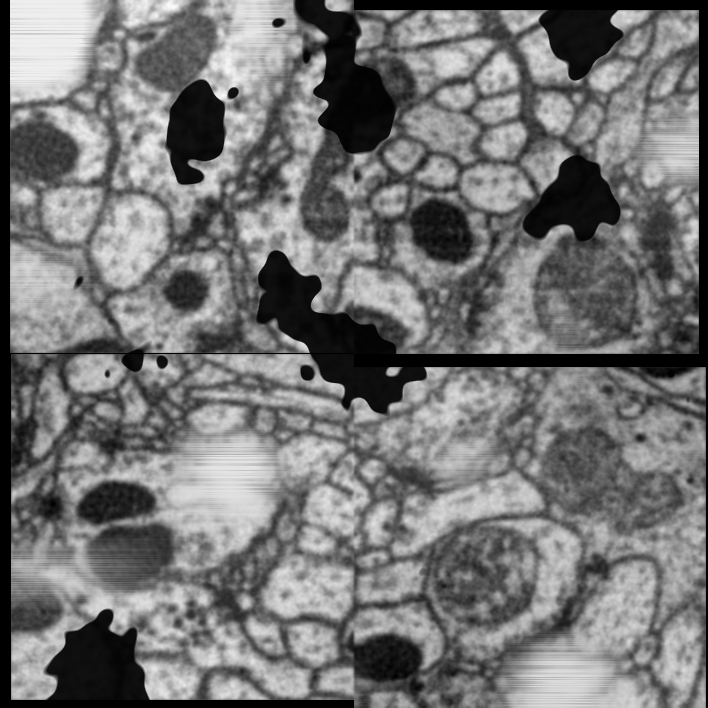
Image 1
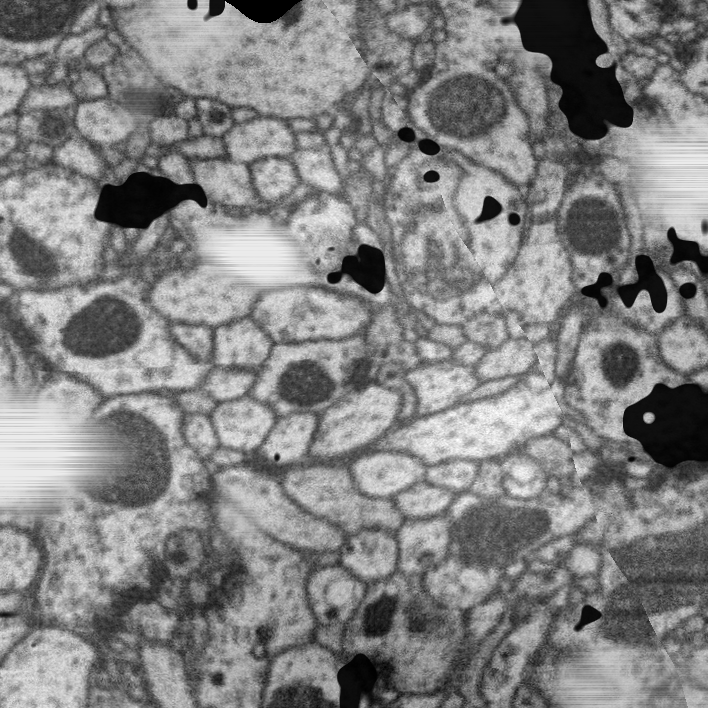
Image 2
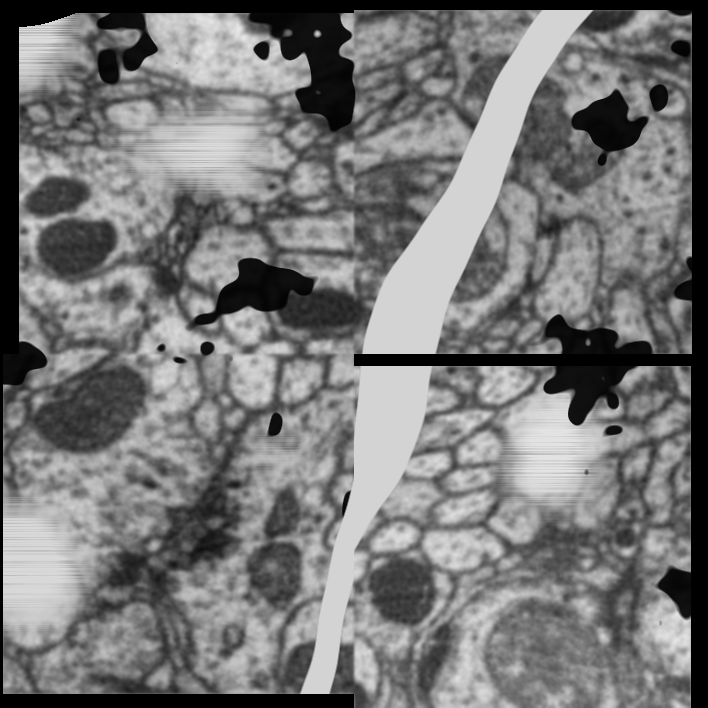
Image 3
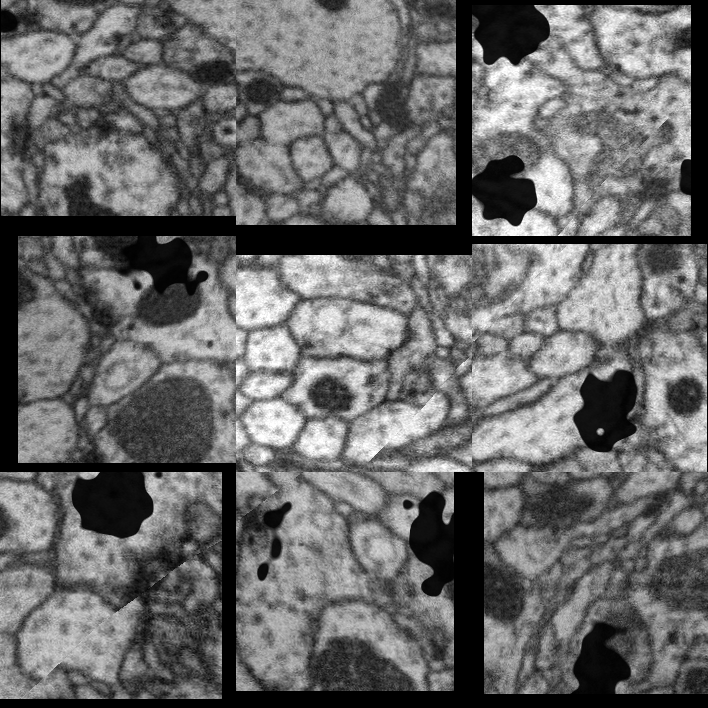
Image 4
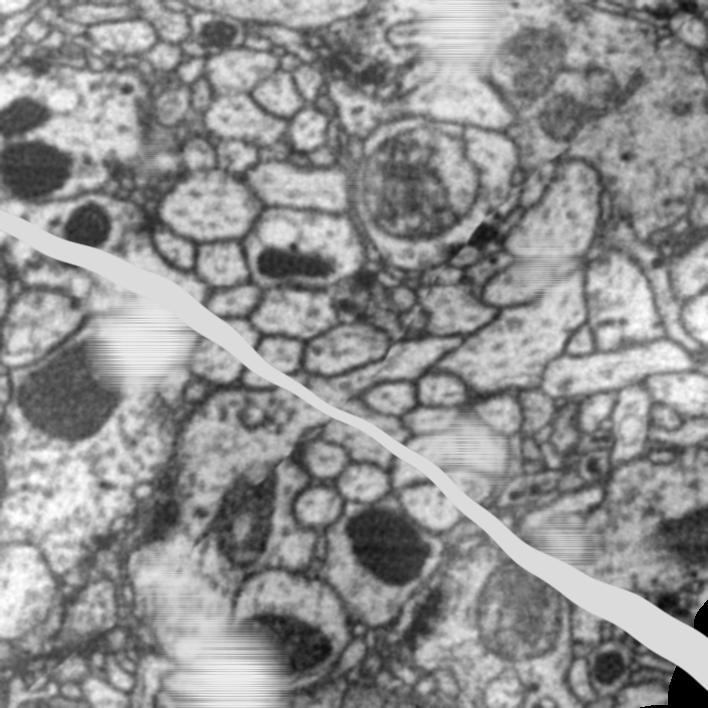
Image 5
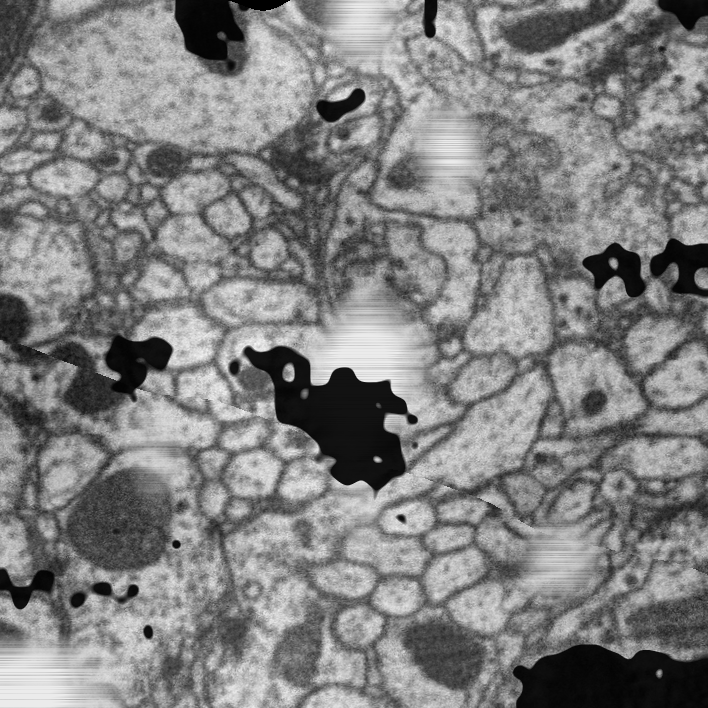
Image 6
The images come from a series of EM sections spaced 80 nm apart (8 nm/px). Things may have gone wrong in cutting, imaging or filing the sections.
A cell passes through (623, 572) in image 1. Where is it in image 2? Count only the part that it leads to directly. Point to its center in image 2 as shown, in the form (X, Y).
(541, 282)

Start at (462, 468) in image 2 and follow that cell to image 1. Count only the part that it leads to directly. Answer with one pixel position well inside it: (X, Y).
(503, 70)

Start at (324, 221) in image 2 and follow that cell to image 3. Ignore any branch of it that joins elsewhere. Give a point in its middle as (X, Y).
(309, 178)

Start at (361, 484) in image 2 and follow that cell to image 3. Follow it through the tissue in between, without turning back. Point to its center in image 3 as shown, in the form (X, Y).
(435, 464)

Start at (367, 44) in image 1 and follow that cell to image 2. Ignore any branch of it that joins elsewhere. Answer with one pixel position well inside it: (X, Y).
(291, 437)

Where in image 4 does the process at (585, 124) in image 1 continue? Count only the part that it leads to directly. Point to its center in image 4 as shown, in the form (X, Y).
(602, 465)

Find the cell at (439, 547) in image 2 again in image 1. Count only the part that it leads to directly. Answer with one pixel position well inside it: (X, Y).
(506, 143)

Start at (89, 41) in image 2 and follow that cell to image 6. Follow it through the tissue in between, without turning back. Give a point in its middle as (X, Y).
(8, 123)

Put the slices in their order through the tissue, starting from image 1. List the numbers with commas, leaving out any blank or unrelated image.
1, 3, 5, 6, 4, 2

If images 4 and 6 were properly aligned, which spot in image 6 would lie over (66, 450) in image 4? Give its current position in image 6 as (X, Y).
(24, 567)

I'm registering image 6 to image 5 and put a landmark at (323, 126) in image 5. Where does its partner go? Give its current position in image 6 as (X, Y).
(282, 236)

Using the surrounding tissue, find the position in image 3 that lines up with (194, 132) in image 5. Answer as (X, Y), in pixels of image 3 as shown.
(196, 196)

